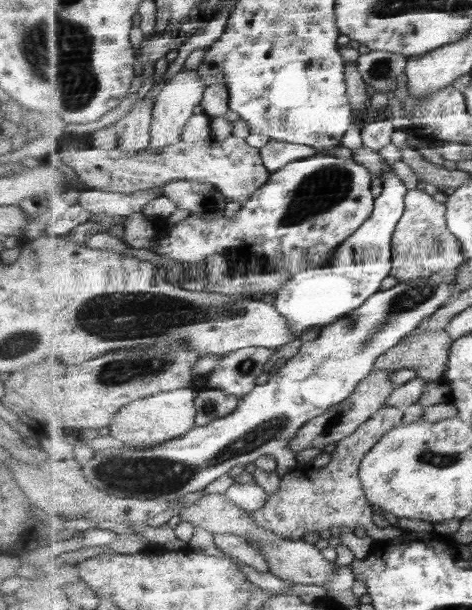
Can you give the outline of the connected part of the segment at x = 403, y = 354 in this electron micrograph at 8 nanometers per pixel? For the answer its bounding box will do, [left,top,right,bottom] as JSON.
[375,326,455,382]

